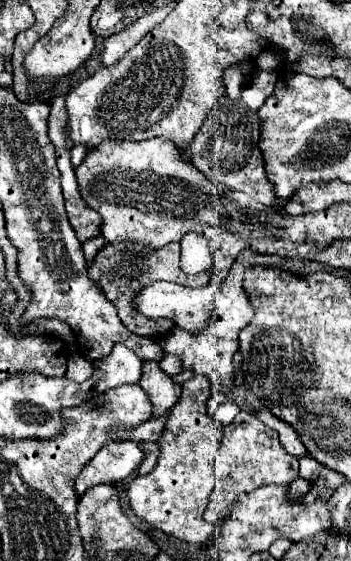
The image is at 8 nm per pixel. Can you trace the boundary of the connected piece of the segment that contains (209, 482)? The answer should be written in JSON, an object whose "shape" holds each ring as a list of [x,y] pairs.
{"shape":[[[193,375],[183,383],[183,393],[171,409],[165,433],[159,441],[161,455],[157,467],[147,475],[139,475],[127,489],[131,509],[141,519],[169,535],[199,545],[217,535],[217,525],[207,523],[203,517],[204,506],[215,487],[213,459],[223,437],[223,427],[207,411],[209,395],[211,385],[205,375]]]}

